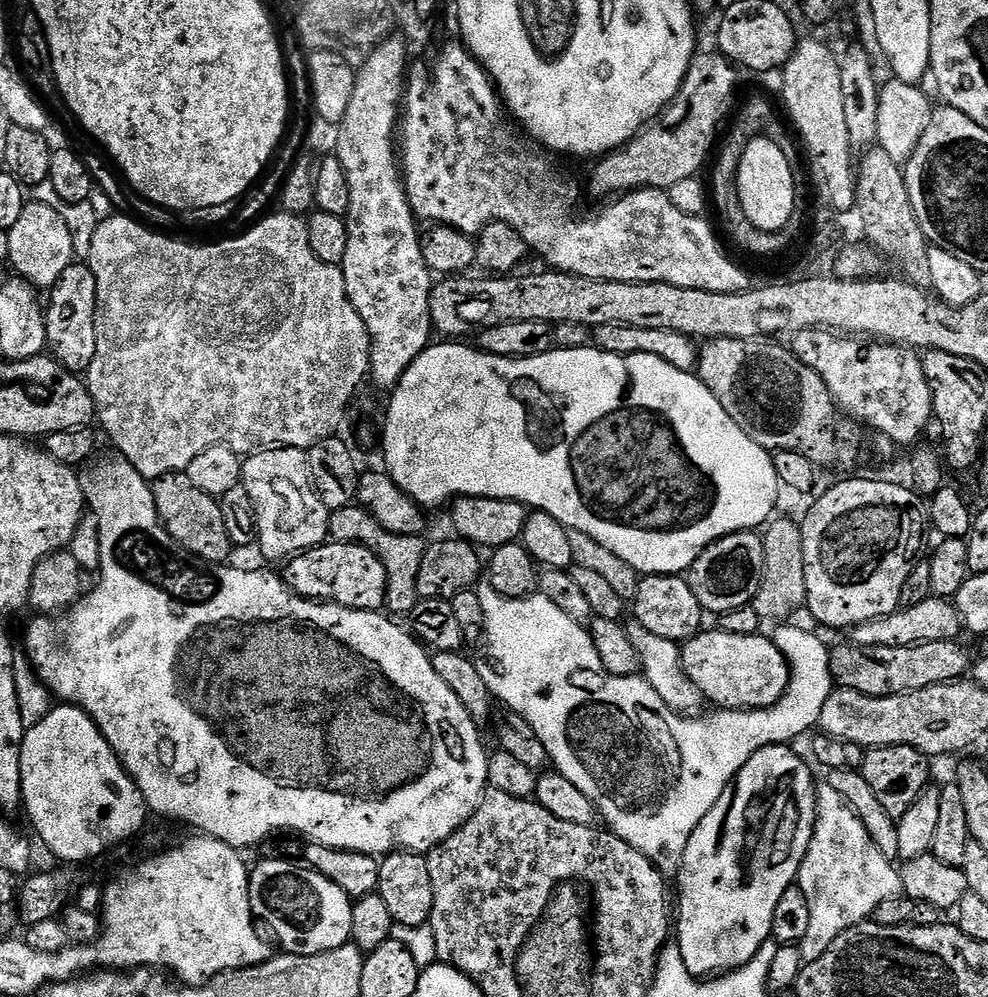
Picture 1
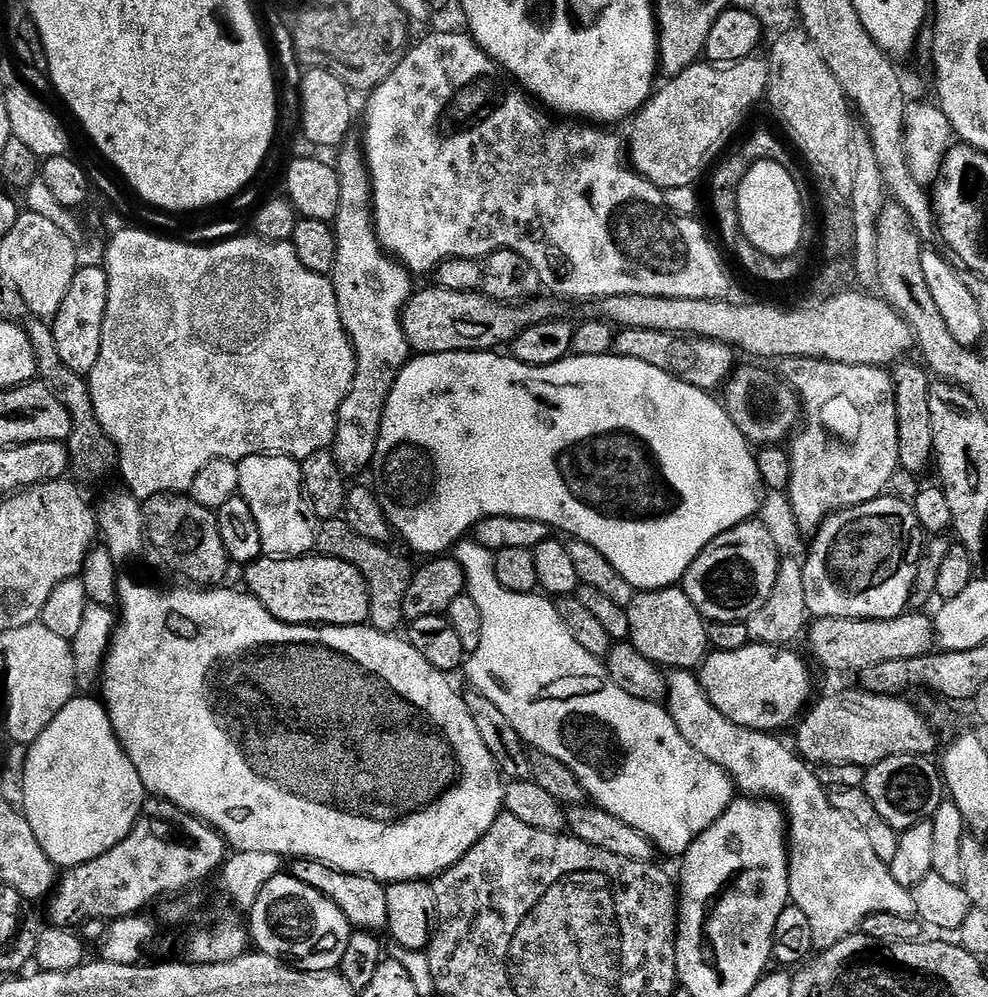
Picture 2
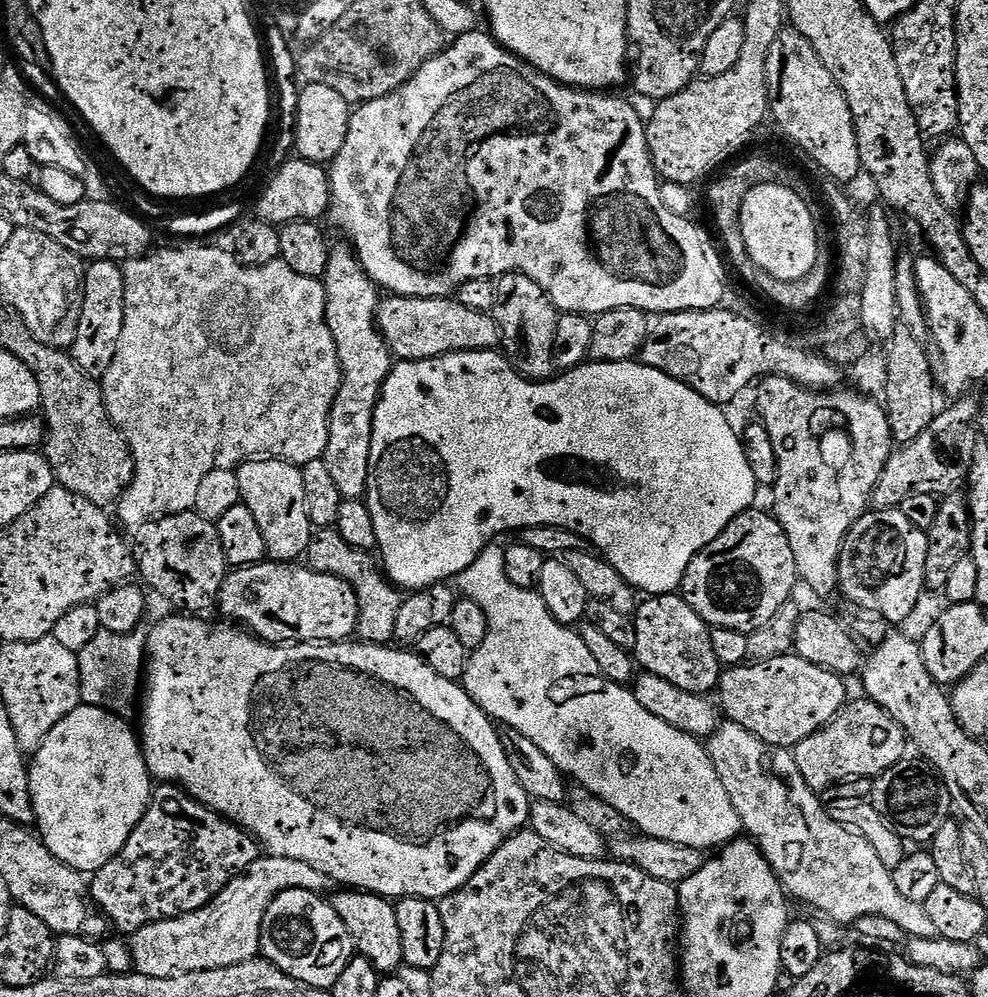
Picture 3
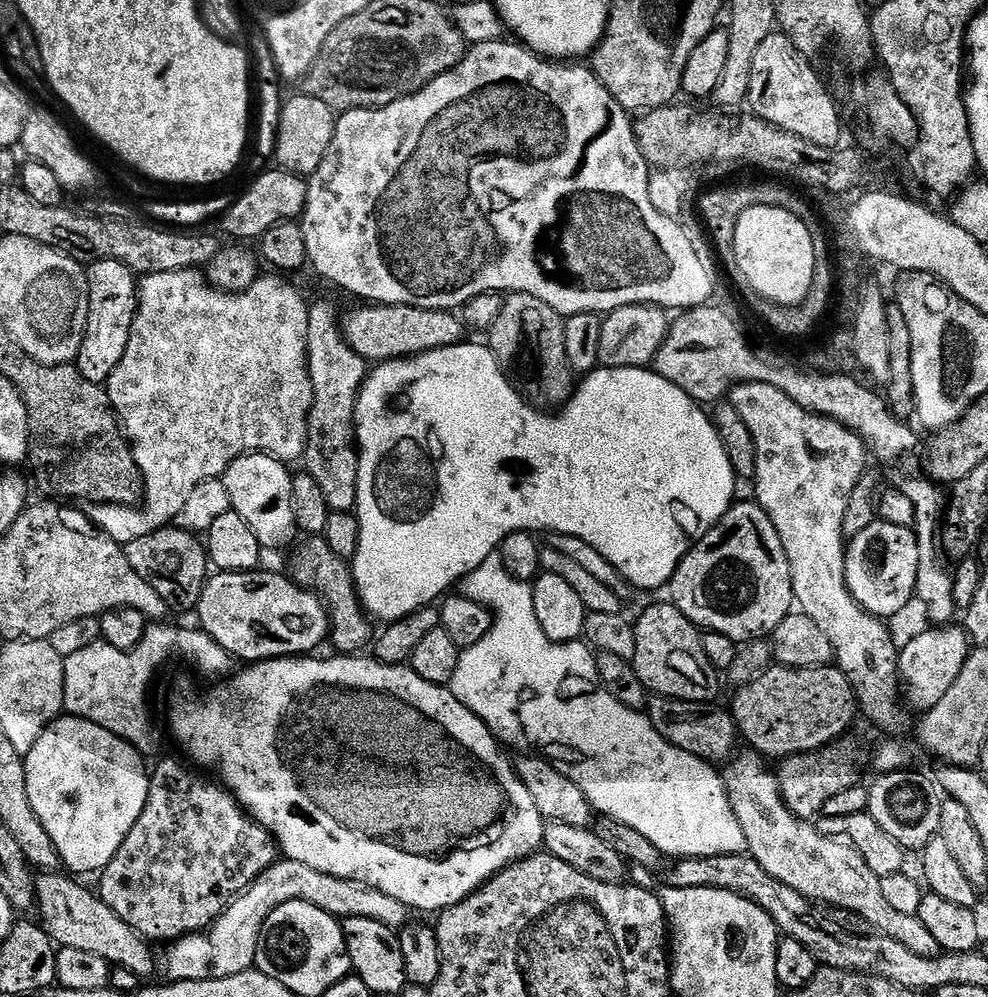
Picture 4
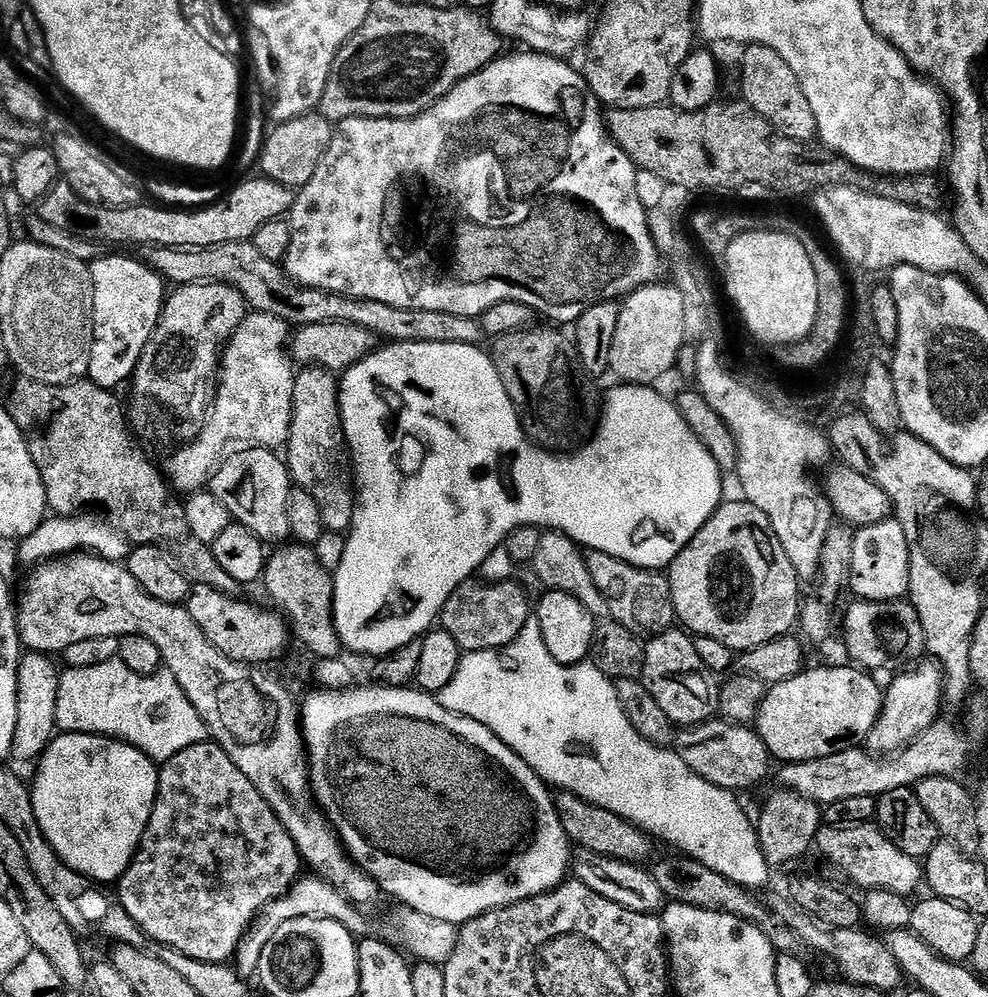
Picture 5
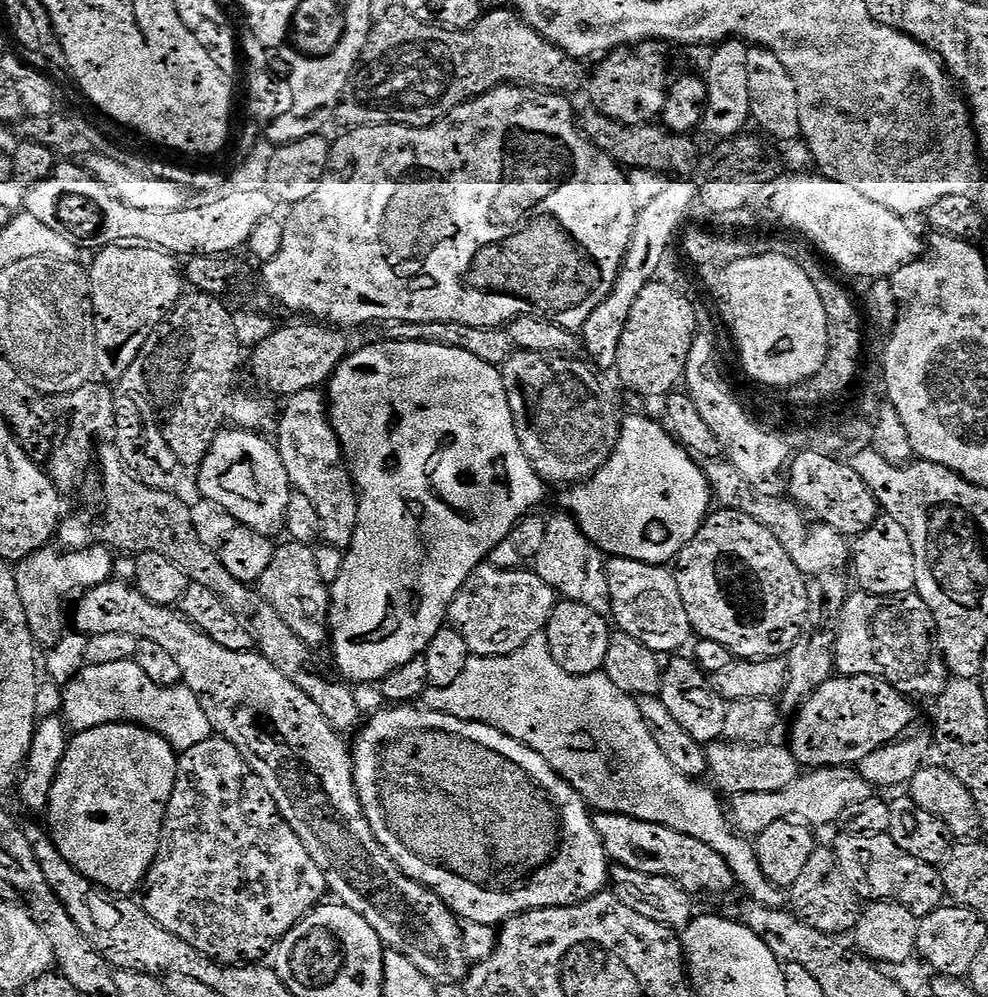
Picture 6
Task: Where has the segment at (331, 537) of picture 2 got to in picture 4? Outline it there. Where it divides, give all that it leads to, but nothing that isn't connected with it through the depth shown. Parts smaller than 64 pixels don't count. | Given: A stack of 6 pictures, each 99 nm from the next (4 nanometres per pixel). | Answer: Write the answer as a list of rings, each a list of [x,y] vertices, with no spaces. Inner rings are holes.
[[[308,538],[292,556],[290,579],[308,592],[319,594],[330,613],[330,640],[336,643],[335,651],[340,654],[360,654],[364,647],[374,640],[370,617],[364,611],[357,591],[356,578],[349,561],[331,549],[324,538]]]

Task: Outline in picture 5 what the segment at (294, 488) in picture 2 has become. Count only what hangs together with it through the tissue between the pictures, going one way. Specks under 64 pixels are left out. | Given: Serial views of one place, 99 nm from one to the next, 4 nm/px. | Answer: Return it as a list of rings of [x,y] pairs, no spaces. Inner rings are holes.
[[[251,448],[229,456],[210,481],[210,492],[228,507],[235,519],[266,544],[289,539],[288,504],[292,483],[287,463],[271,448]],[[285,539],[285,540],[284,540]]]

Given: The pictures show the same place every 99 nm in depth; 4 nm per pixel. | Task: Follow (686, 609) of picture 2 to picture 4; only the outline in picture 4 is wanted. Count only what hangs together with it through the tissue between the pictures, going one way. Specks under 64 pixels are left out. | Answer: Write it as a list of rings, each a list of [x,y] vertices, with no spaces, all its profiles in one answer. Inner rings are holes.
[[[671,602],[654,604],[646,609],[640,621],[635,621],[636,658],[638,678],[649,693],[669,700],[685,700],[692,704],[707,705],[720,692],[721,673],[711,664],[703,648],[701,629],[677,610]]]

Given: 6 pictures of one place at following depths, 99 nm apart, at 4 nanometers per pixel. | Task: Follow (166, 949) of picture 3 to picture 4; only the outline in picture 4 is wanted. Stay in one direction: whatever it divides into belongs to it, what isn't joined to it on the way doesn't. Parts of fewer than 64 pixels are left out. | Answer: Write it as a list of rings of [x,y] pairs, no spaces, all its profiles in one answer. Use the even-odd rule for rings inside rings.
[[[287,858],[277,861],[260,876],[249,889],[248,898],[260,904],[261,910],[265,913],[250,908],[236,912],[234,910],[231,914],[221,916],[213,924],[209,934],[184,936],[168,948],[171,949],[166,958],[166,966],[169,974],[167,977],[171,981],[221,980],[251,971],[257,965],[255,962],[259,954],[261,956],[266,942],[269,913],[287,901],[310,902],[311,905],[316,905],[342,920],[368,917],[395,928],[402,928],[410,916],[410,910],[404,903],[382,894],[381,891],[374,890],[364,883],[354,882],[352,879],[340,879],[322,874],[321,871],[314,870],[305,863]]]

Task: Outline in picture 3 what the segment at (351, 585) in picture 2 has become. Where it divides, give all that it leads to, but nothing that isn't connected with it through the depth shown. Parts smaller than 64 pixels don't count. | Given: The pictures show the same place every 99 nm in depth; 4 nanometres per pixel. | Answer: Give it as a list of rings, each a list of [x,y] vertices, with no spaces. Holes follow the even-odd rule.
[[[261,562],[249,568],[238,568],[227,573],[221,584],[218,597],[218,611],[225,621],[239,626],[259,640],[268,644],[314,644],[317,642],[344,642],[355,633],[358,620],[358,604],[352,587],[345,580],[325,572],[315,572],[313,568],[296,562]]]

